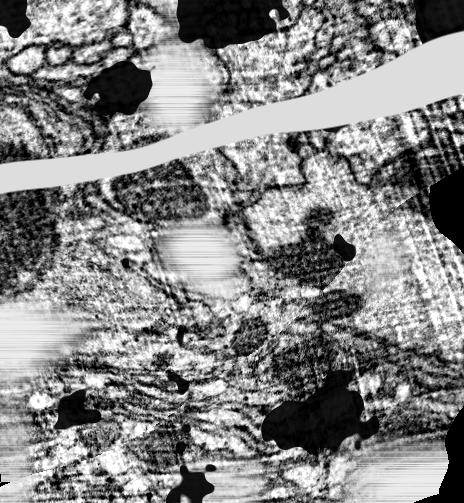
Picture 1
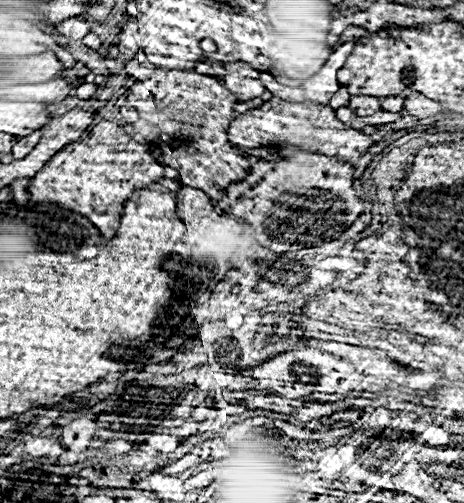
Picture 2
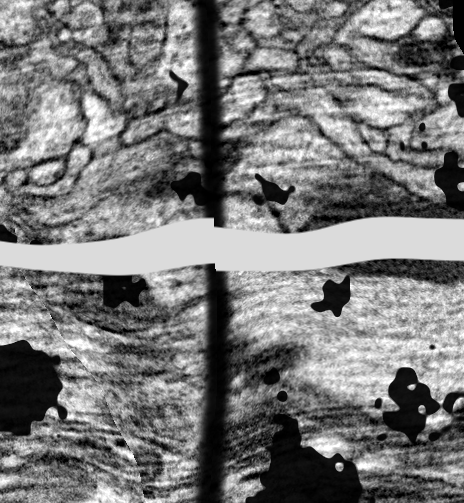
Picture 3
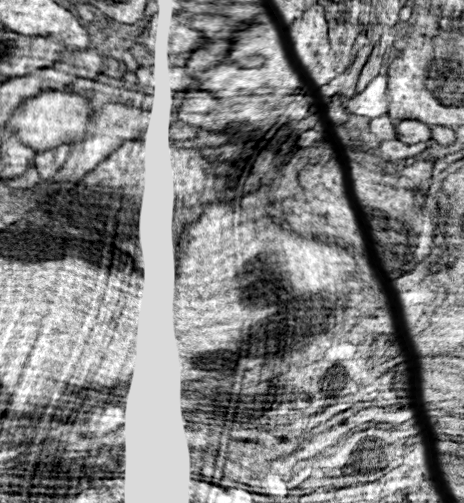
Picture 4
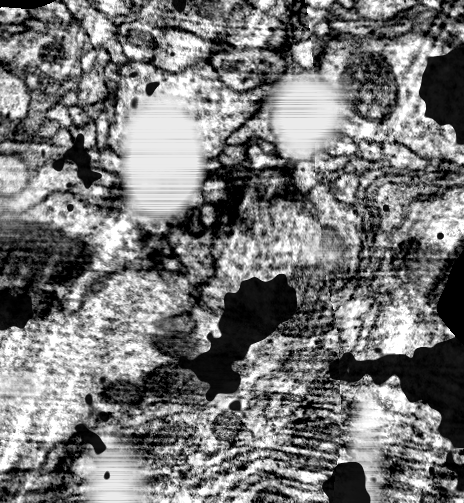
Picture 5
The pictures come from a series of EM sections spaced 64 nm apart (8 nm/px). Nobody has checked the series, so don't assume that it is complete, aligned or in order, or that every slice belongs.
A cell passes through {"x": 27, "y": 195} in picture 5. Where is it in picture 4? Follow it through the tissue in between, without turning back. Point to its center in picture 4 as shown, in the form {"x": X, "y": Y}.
{"x": 115, "y": 125}

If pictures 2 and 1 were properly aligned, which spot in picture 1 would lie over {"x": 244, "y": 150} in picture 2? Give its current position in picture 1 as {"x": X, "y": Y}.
{"x": 219, "y": 103}

